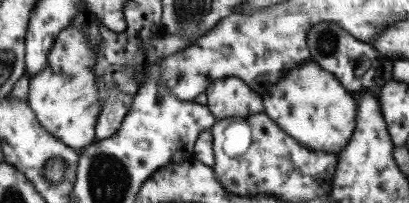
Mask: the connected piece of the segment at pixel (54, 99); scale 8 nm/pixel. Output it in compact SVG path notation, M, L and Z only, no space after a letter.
M67 26L54 39L45 66L37 74L29 76L25 102L38 124L60 143L78 151L96 139L95 125L100 113L93 74L96 52L88 44L84 31Z

